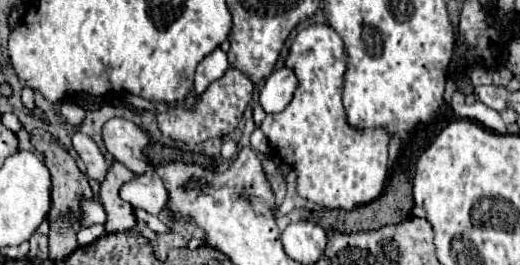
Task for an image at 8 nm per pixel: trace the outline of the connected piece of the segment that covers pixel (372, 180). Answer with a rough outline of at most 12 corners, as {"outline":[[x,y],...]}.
{"outline":[[296,34],[298,88],[260,130],[298,194],[352,210],[386,186],[390,136],[346,122],[346,52]]}

